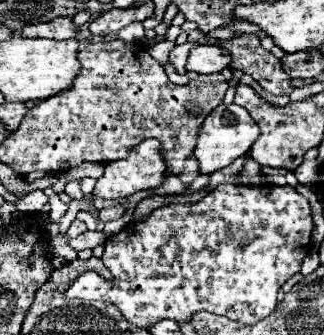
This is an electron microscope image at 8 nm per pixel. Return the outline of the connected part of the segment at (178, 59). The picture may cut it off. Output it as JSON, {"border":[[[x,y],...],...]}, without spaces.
{"border":[[[184,42],[184,44],[176,44],[174,50],[170,52],[170,62],[176,66],[178,74],[186,72],[186,58],[188,58],[188,50],[198,46],[198,42]]]}

